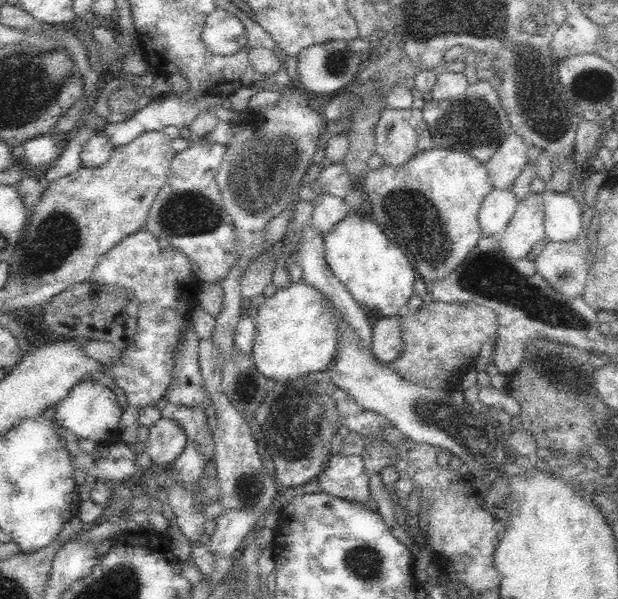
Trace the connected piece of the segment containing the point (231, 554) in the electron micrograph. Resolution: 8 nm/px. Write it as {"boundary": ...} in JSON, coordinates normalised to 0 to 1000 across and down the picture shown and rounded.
{"boundary":[[[366,851],[356,858],[350,871],[350,888],[340,898],[340,922],[350,932],[382,932],[388,918],[398,912],[395,898],[414,878],[414,868],[424,858],[417,851]]]}

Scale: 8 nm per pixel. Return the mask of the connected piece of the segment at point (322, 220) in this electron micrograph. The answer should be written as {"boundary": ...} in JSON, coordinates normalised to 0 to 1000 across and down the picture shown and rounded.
{"boundary":[[[518,324],[508,337],[502,377],[528,397],[528,391],[534,384],[544,384],[544,374],[557,371],[560,361],[566,361],[566,351],[557,341],[557,334],[547,334],[544,327],[534,327],[534,324]]]}

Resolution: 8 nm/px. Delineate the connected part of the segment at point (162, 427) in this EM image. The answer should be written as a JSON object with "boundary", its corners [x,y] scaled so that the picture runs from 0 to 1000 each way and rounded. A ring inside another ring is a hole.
{"boundary":[[[259,698],[243,715],[239,741],[233,751],[243,758],[249,778],[262,778],[262,775],[278,775],[298,755],[301,741],[304,728],[288,705]]]}

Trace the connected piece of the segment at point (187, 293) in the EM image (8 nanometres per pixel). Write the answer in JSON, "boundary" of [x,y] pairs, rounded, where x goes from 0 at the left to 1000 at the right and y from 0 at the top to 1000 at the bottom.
{"boundary":[[[236,384],[210,391],[197,407],[175,417],[175,424],[162,431],[155,451],[146,457],[146,471],[165,477],[197,477],[217,487],[227,504],[217,574],[207,578],[188,611],[165,611],[165,618],[181,628],[188,644],[194,644],[207,664],[207,681],[197,688],[191,721],[197,745],[217,748],[227,735],[220,721],[227,715],[227,684],[233,678],[249,678],[259,664],[269,661],[275,648],[282,594],[288,588],[288,564],[298,558],[301,541],[311,534],[311,518],[320,504],[320,484],[327,471],[311,454],[311,441],[298,424],[282,414],[262,417],[256,397]]]}

